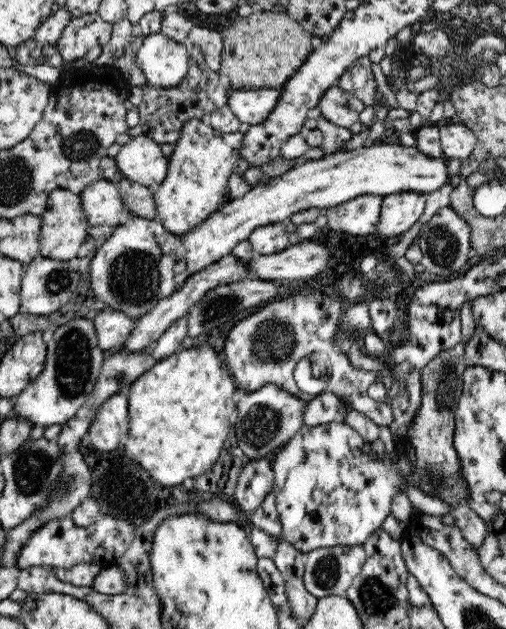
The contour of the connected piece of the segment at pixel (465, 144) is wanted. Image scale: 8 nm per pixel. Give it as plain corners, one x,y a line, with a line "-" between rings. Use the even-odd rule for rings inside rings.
453,124
441,128
441,148
445,158
465,160
471,156
477,142
475,133
465,125

